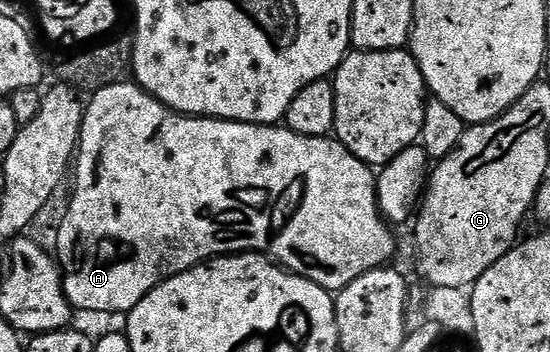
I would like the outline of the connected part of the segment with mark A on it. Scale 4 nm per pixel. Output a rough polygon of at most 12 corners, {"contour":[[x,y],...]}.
{"contour":[[96,91],[58,225],[75,310],[236,253],[391,264],[333,136]]}

